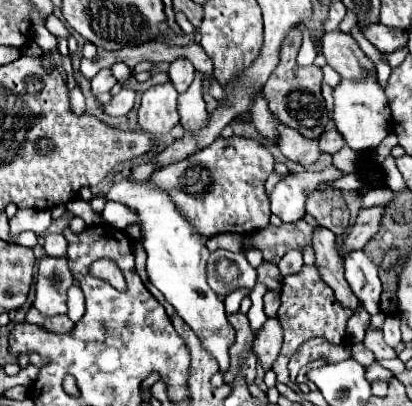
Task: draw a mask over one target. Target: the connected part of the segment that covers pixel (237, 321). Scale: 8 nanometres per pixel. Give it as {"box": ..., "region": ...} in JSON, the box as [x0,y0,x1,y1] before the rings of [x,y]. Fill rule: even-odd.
{"box":[221,313,257,385],"region":[[[233,313],[229,315],[231,325],[237,331],[237,339],[235,345],[231,347],[231,367],[221,373],[227,385],[233,385],[233,381],[237,379],[237,375],[245,377],[245,385],[255,383],[255,365],[257,365],[257,357],[253,353],[253,341],[257,337],[257,333],[251,329],[249,317],[245,313]]]}

